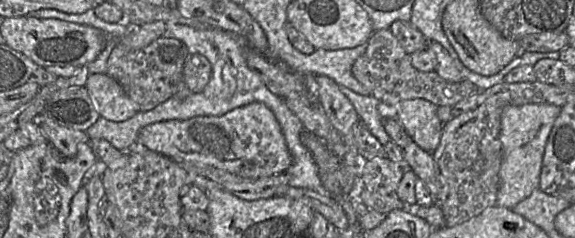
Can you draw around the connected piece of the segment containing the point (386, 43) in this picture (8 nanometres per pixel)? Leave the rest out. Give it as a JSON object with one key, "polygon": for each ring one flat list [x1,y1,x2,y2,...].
{"polygon":[[390,28,374,31,367,42,365,52,353,63,351,72,370,95,394,107,409,99,425,99,437,106,454,106,483,90,467,79,449,82,435,71,423,72,416,69,412,65,411,55,404,50]]}

